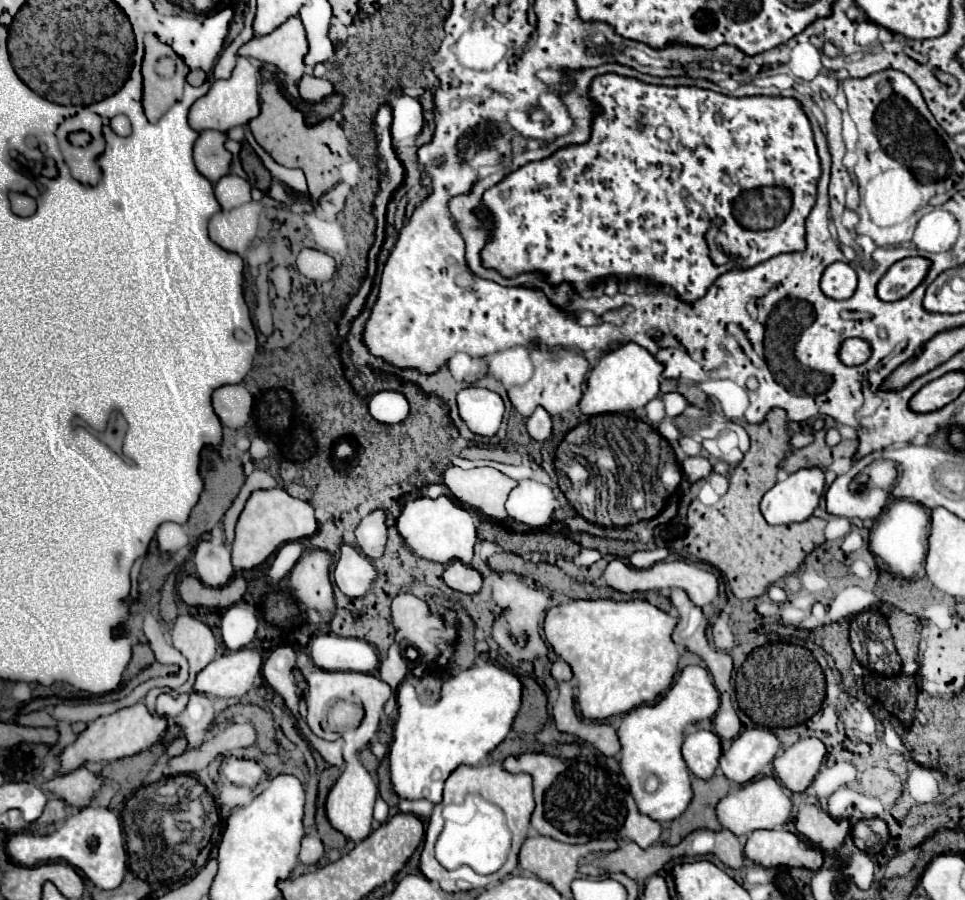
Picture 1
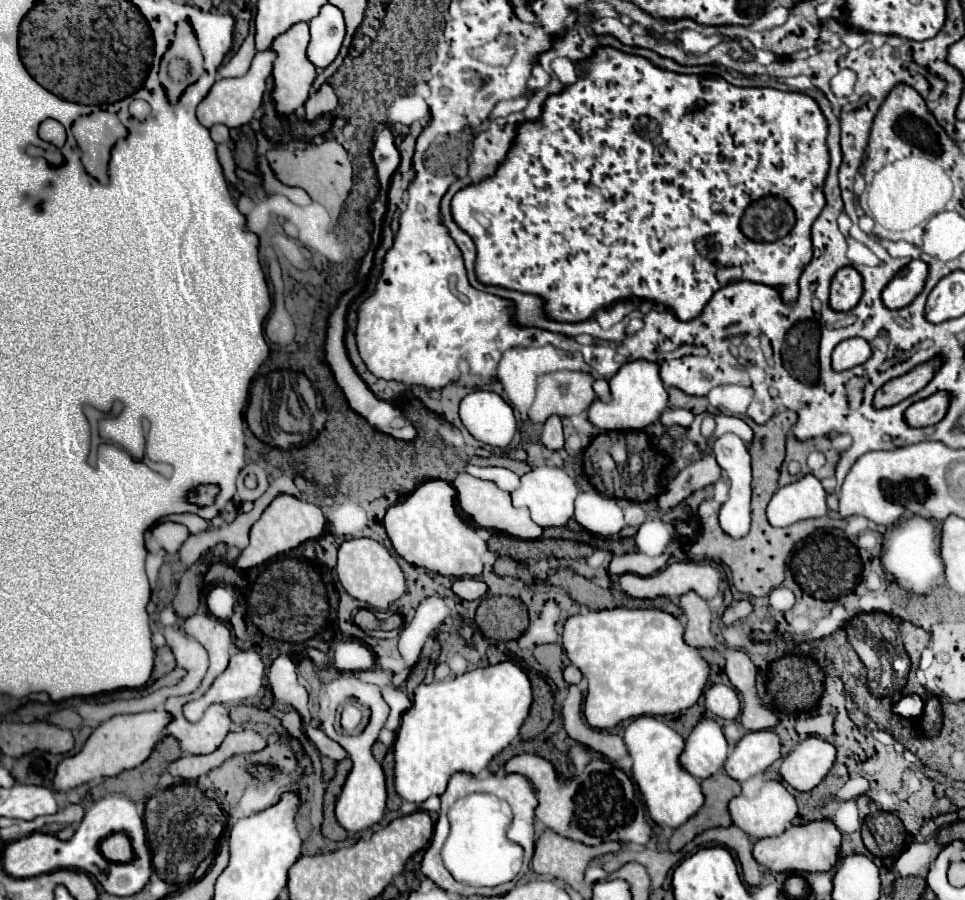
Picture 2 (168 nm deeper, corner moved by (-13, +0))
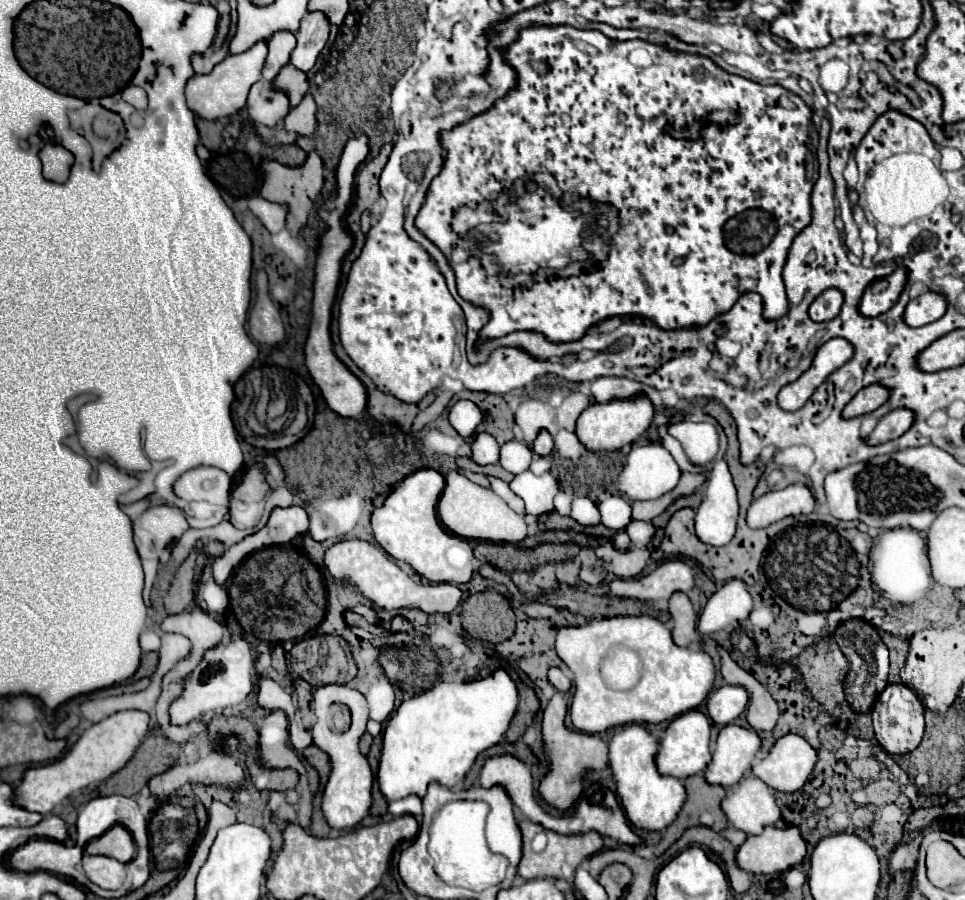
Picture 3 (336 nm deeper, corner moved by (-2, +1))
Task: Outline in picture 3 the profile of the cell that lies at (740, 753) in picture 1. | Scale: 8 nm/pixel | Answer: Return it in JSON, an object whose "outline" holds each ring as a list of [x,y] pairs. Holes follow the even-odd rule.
{"outline":[[[725,726],[717,736],[713,760],[705,770],[709,784],[733,786],[739,782],[743,772],[751,768],[755,754],[761,748],[761,738],[753,728]]]}

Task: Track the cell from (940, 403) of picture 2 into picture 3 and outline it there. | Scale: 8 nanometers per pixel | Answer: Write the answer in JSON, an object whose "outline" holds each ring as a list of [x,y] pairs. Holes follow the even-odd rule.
{"outline":[[[897,408],[879,420],[875,430],[867,436],[867,440],[869,440],[869,444],[881,444],[885,440],[899,438],[901,434],[905,434],[913,426],[913,422],[915,422],[913,410]]]}

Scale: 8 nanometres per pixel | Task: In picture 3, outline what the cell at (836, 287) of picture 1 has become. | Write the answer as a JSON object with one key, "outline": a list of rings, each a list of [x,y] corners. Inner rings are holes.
{"outline":[[[829,288],[829,290],[825,290],[823,294],[819,294],[819,296],[813,300],[813,304],[809,306],[809,316],[811,316],[815,322],[833,320],[833,318],[839,314],[841,304],[843,304],[843,294],[841,294],[841,290]]]}

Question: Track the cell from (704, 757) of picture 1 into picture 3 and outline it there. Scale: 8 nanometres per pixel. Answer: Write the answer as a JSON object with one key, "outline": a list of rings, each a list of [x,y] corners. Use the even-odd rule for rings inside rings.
{"outline":[[[689,710],[681,716],[677,716],[665,732],[665,738],[661,740],[661,748],[657,754],[657,768],[661,774],[675,776],[675,778],[689,778],[693,774],[699,774],[707,768],[711,760],[709,752],[709,718],[699,710]]]}

